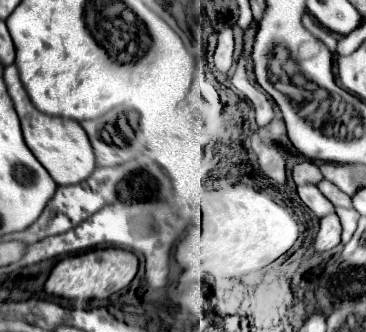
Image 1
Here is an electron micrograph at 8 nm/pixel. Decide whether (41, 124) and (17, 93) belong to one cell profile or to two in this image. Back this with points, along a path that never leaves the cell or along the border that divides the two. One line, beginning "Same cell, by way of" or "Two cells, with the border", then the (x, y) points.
Same cell, by way of (26, 111)

